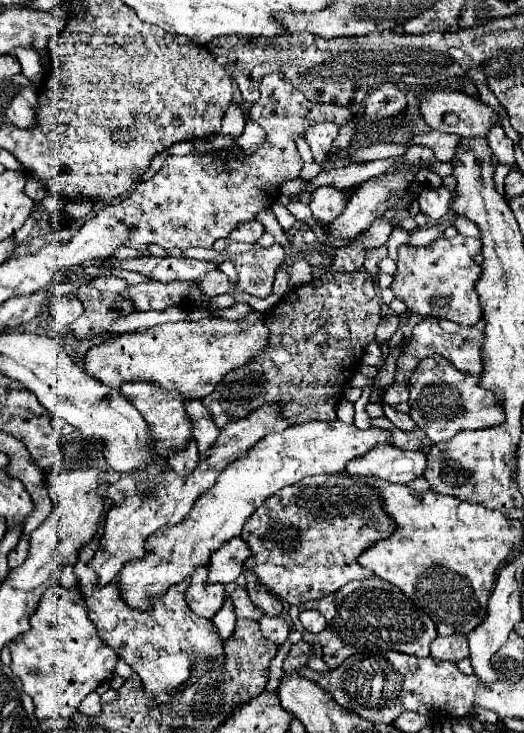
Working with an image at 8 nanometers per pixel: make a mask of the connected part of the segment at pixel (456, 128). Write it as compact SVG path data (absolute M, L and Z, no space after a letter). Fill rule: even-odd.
M430 89L418 97L418 111L424 121L442 133L456 133L460 137L484 137L486 131L498 123L498 115L482 101L458 91L458 89Z

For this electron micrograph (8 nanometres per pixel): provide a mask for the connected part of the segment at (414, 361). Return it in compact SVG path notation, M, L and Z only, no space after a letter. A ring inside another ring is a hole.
M424 317L412 331L412 339L408 343L408 347L404 349L404 353L398 357L396 361L396 375L394 375L394 383L388 385L382 393L382 403L388 403L392 407L396 407L398 411L410 411L408 407L408 379L414 373L416 365L426 359L426 357L444 357L448 359L458 371L468 373L468 375L480 375L482 373L482 357L481 346L484 335L473 327L463 327L458 333L448 333L444 331L438 321L434 317Z

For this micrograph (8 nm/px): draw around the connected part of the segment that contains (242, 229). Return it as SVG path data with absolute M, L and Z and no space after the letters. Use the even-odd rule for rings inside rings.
M254 219L254 221L246 221L246 223L240 223L232 233L230 237L236 239L236 241L242 241L242 243L254 243L256 239L260 239L260 235L264 233L264 225Z

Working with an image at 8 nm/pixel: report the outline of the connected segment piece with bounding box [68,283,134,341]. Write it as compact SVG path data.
M82 283L76 287L76 295L84 305L84 313L68 327L68 333L80 341L110 333L114 319L134 311L134 301L130 303L128 297L98 291L92 283Z

